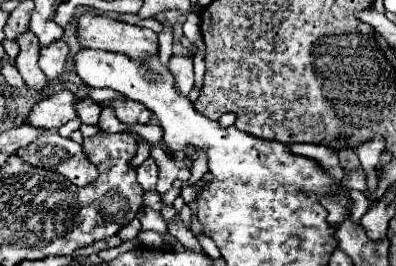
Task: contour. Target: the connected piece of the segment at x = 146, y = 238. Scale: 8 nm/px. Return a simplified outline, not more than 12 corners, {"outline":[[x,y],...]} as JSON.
{"outline":[[141,231],[139,239],[151,247],[161,247],[161,233]]}

